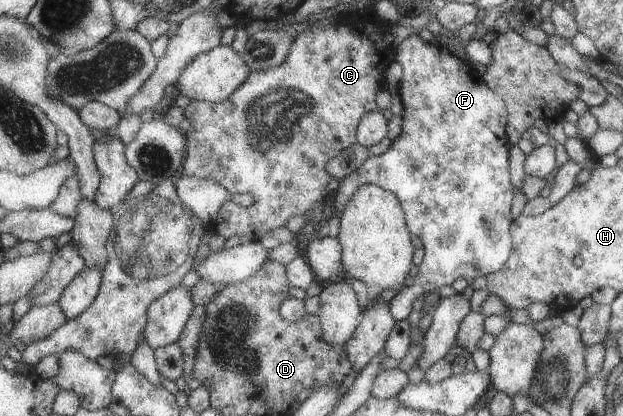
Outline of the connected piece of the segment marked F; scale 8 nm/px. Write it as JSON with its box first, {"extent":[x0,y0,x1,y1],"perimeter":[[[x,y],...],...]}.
{"extent":[335,33,512,321],"perimeter":[[[417,33],[411,34],[397,46],[397,56],[394,56],[394,61],[400,64],[402,68],[400,83],[397,86],[400,101],[402,102],[402,130],[400,130],[400,136],[391,142],[386,152],[377,157],[371,155],[358,170],[354,170],[352,174],[345,177],[338,185],[335,192],[335,214],[340,218],[340,214],[344,211],[344,208],[348,206],[350,200],[354,199],[354,192],[358,192],[358,188],[361,188],[362,184],[380,186],[387,192],[392,192],[397,197],[403,216],[405,217],[405,224],[408,226],[409,234],[418,237],[422,241],[423,247],[423,257],[416,263],[418,270],[413,277],[414,284],[403,287],[389,302],[389,310],[393,314],[394,321],[400,321],[405,320],[408,314],[410,314],[412,310],[411,304],[414,299],[418,299],[426,293],[436,291],[441,286],[451,285],[457,278],[462,277],[469,283],[480,276],[489,275],[504,267],[506,260],[509,259],[510,236],[512,235],[508,234],[508,224],[510,224],[508,210],[510,210],[510,200],[512,200],[512,186],[510,186],[510,180],[508,180],[508,140],[506,140],[508,114],[505,110],[505,104],[497,93],[492,92],[488,88],[484,81],[480,82],[480,75],[476,74],[477,71],[472,70],[467,62],[462,62],[462,60],[450,56],[443,46],[439,44],[433,46],[432,44],[423,42],[417,36]]]}

